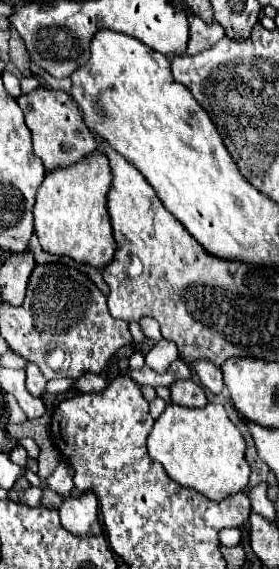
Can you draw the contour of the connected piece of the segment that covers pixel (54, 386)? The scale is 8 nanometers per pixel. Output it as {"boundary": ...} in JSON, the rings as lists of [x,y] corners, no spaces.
{"boundary":[[[60,378],[60,379],[50,380],[46,385],[45,393],[42,397],[45,398],[47,395],[50,394],[66,392],[71,389],[74,381],[75,380],[71,378]]]}

